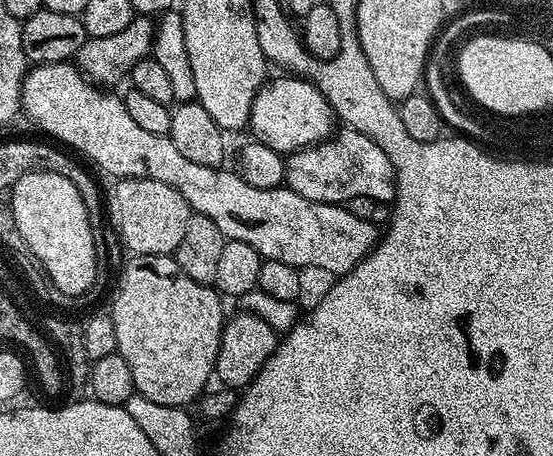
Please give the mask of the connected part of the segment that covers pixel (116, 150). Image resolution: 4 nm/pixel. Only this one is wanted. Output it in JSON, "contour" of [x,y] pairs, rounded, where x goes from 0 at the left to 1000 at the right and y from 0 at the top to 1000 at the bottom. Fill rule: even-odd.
{"contour":[[[130,134],[61,143],[47,160],[38,186],[38,237],[43,257],[52,257],[78,292],[90,294],[81,298],[101,307],[127,331],[141,329],[132,333],[148,349],[163,346],[179,371],[206,382],[206,393],[271,390],[288,395],[288,404],[309,404],[309,412],[316,412],[324,430],[338,439],[349,469],[374,474],[374,482],[389,489],[412,529],[454,535],[454,544],[461,544],[461,553],[468,553],[474,568],[512,570],[512,579],[539,588],[568,583],[573,592],[590,592],[600,605],[615,605],[642,590],[682,537],[684,498],[649,482],[649,474],[635,474],[635,465],[622,450],[548,439],[541,421],[514,404],[497,412],[459,412],[420,371],[407,373],[409,368],[353,360],[347,351],[338,351],[338,342],[325,338],[324,325],[316,325],[304,298],[251,281],[251,272],[244,272],[244,263],[230,248],[224,221],[213,208],[210,215],[197,204],[204,202],[192,202],[163,180]]]}

